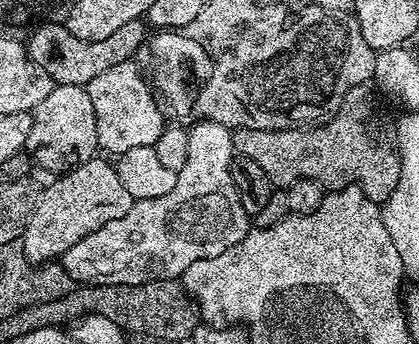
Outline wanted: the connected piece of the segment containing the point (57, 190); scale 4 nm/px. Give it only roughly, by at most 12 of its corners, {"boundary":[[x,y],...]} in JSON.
{"boundary":[[93,159],[39,190],[22,248],[29,261],[126,215],[111,160]]}

